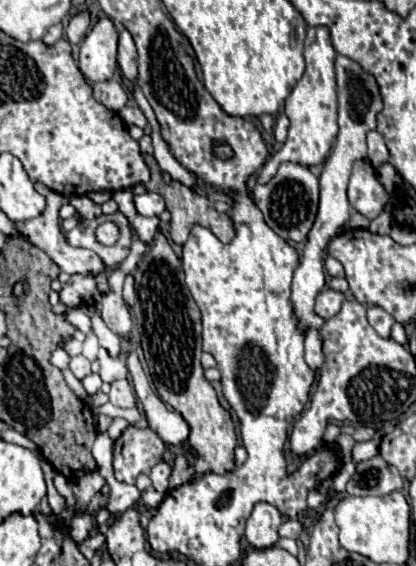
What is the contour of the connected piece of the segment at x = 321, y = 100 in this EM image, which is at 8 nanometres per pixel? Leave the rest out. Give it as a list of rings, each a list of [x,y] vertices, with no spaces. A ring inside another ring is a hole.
[[[310,26],[304,42],[304,58],[306,58],[306,72],[286,98],[286,116],[290,118],[290,130],[288,130],[288,140],[264,164],[262,172],[256,178],[256,184],[266,184],[272,180],[281,162],[298,162],[302,166],[316,166],[322,164],[332,148],[332,142],[336,140],[338,134],[338,124],[336,124],[336,77],[334,56],[336,50],[330,40],[330,32],[326,26]]]

